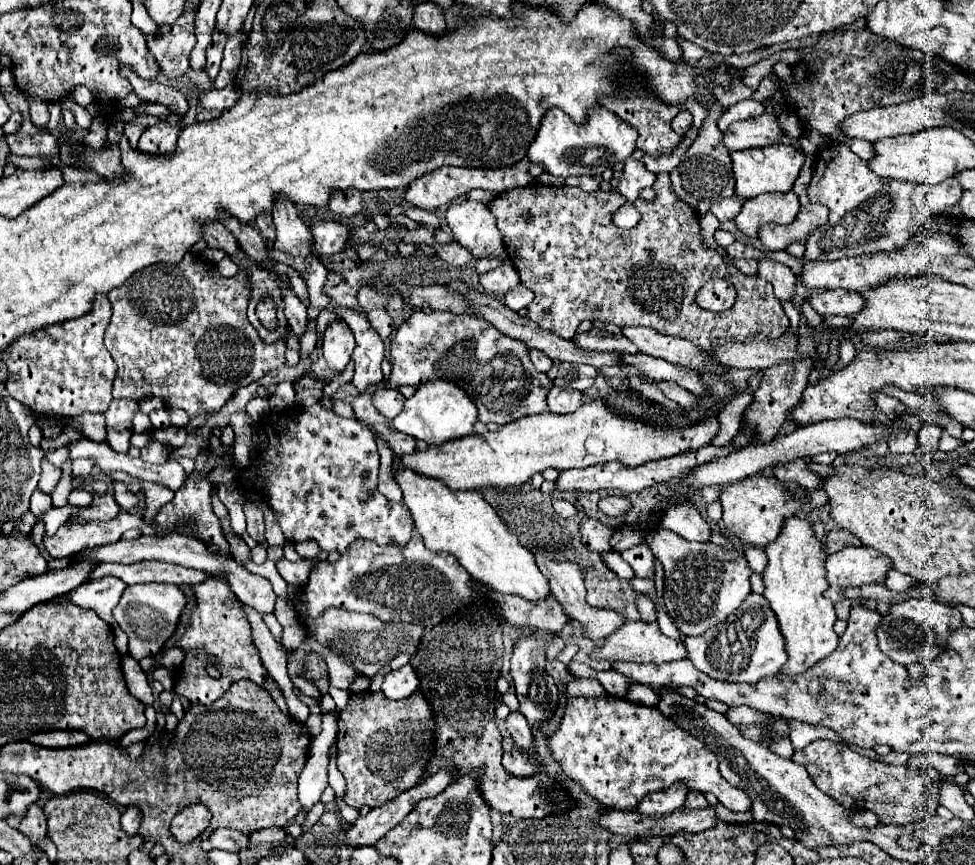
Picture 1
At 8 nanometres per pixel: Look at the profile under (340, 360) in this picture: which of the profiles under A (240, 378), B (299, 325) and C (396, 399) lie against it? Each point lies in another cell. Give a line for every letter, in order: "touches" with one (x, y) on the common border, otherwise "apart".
A: apart
B: apart
C: apart

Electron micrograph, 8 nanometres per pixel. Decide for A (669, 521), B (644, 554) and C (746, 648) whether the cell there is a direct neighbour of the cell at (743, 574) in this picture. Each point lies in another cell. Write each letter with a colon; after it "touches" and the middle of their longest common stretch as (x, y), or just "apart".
A: touches (683, 537)
B: touches (651, 550)
C: touches (718, 623)

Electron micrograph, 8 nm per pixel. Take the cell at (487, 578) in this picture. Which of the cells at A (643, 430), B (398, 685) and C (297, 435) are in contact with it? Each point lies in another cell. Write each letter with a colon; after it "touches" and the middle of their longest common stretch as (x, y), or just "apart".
A: touches (435, 479)
B: apart
C: touches (410, 514)

